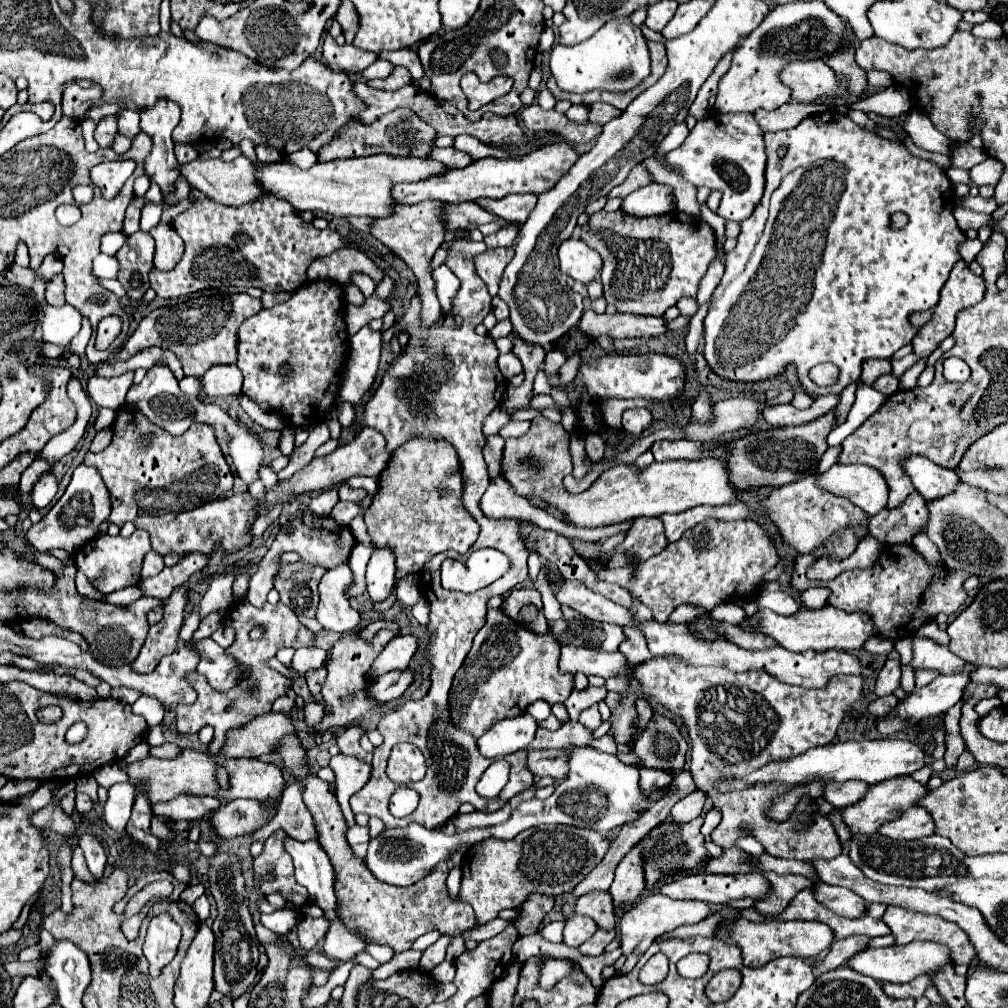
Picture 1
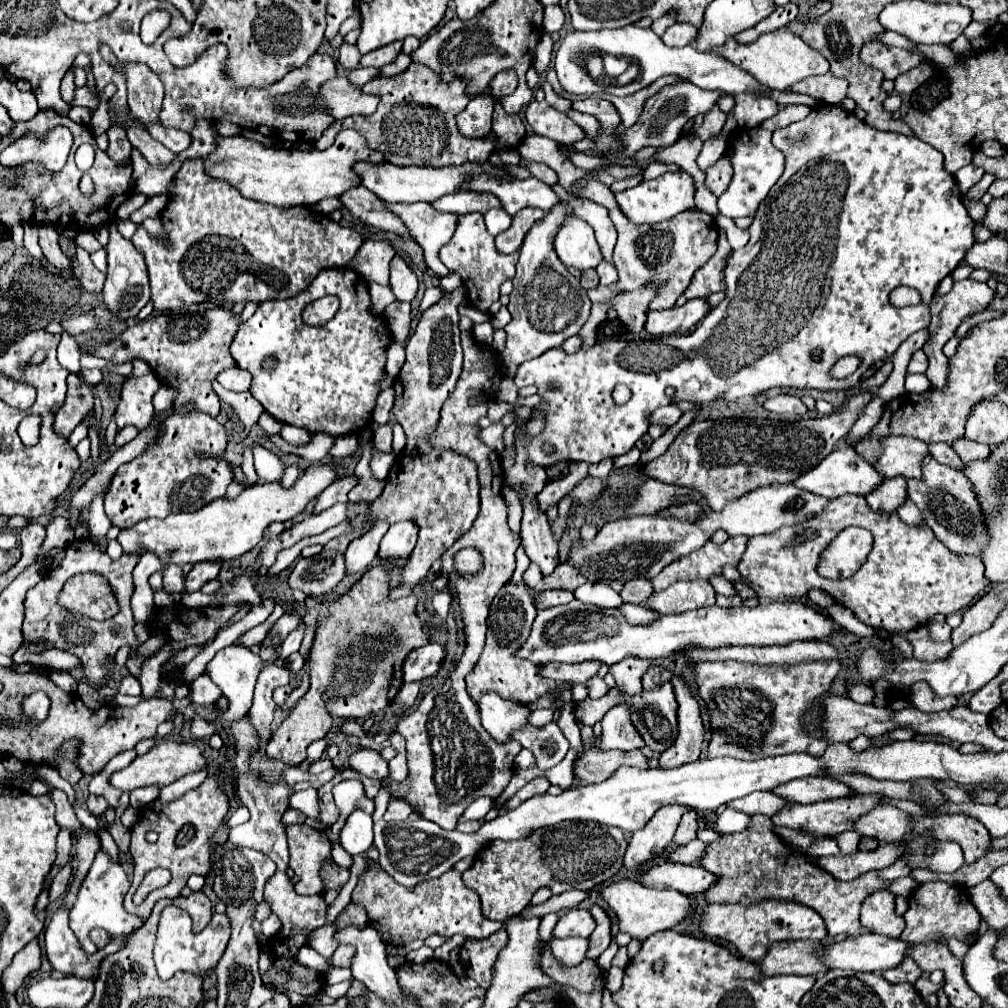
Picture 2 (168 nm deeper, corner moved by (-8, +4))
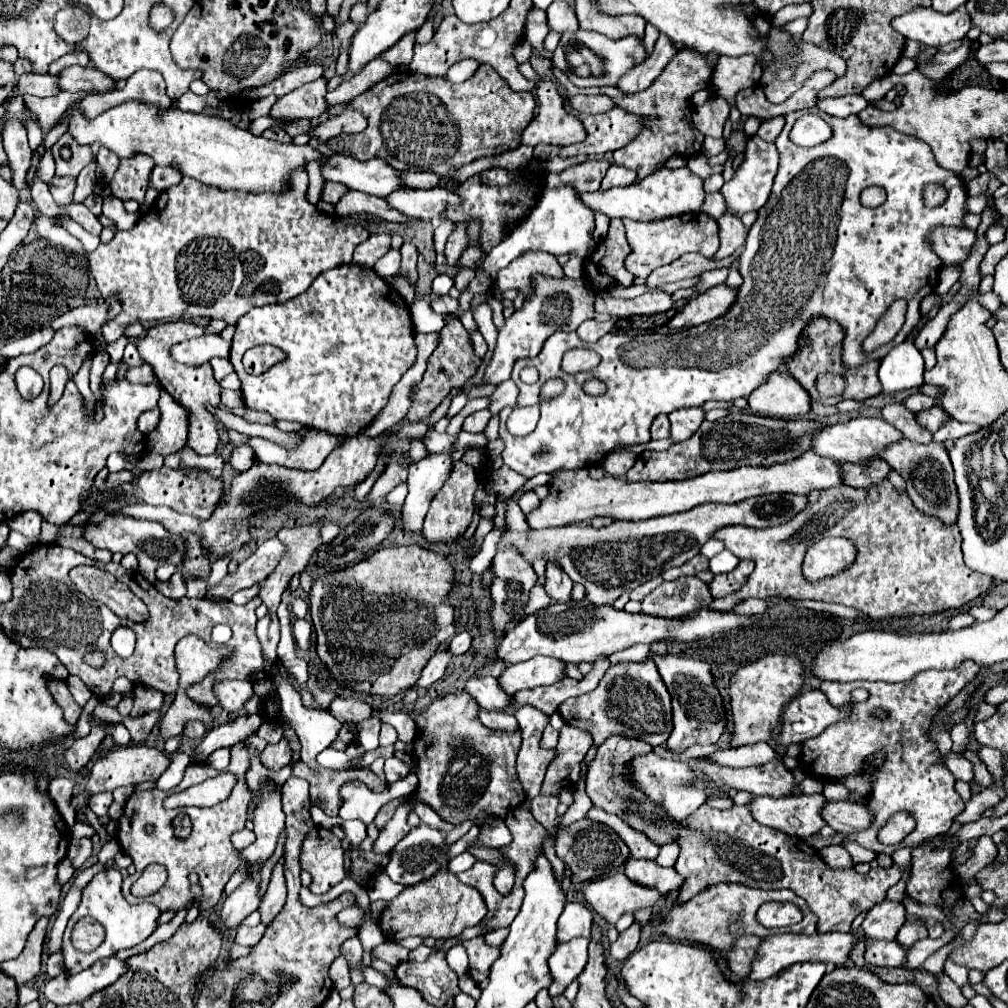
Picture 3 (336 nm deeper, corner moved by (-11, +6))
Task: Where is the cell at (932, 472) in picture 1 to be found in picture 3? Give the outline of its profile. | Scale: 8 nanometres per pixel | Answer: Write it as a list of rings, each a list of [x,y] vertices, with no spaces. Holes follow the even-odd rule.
[[[854,418],[842,424],[826,426],[812,442],[812,450],[820,456],[832,458],[836,462],[868,462],[868,458],[880,458],[884,448],[888,448],[892,442],[904,440],[904,434],[888,424],[882,418]]]

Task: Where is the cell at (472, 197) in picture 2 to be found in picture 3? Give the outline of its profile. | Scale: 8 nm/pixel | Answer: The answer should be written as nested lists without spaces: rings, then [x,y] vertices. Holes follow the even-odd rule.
[[[430,188],[430,190],[396,190],[388,198],[388,204],[400,210],[406,216],[420,220],[440,220],[448,206],[458,206],[460,198],[446,188]]]

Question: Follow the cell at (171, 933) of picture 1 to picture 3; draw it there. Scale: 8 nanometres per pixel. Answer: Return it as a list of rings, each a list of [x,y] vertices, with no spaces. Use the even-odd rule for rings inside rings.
[[[246,880],[240,884],[226,900],[220,910],[220,922],[232,930],[242,924],[242,920],[252,914],[260,904],[258,896],[258,880]]]

